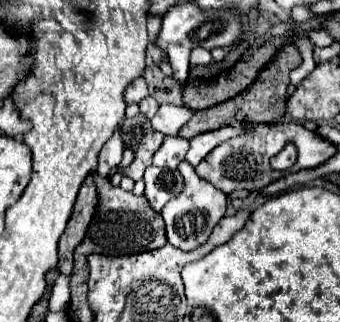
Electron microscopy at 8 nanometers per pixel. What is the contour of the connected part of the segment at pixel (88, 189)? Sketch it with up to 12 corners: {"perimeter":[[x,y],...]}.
{"perimeter":[[88,177],[78,191],[68,227],[58,241],[58,271],[72,275],[72,253],[96,207]]}

